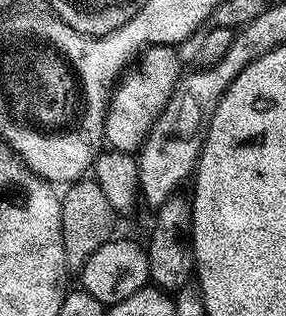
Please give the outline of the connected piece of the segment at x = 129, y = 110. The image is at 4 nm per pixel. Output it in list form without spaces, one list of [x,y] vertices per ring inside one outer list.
[[[154,44],[140,53],[121,72],[105,110],[104,143],[110,149],[133,154],[145,143],[155,118],[163,114],[163,106],[167,106],[177,81],[183,75],[183,67],[181,68],[177,51],[176,47],[168,44]]]

